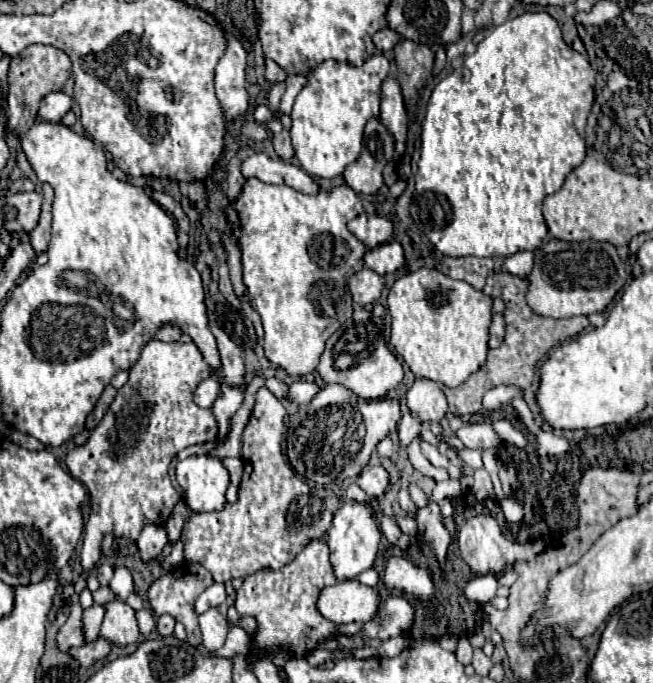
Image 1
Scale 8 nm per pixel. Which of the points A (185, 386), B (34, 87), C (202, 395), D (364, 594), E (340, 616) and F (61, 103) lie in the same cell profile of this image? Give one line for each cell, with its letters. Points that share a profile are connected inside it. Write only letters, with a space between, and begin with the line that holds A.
A
B
C
D E
F

